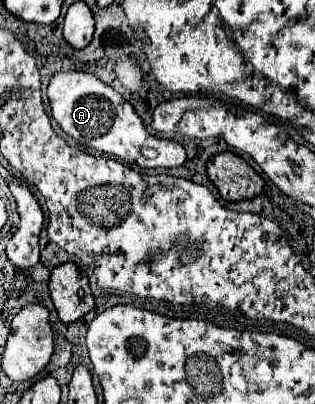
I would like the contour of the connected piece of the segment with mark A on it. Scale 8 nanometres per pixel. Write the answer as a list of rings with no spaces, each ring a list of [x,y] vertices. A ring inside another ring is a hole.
[[[59,71],[51,79],[47,95],[51,101],[53,119],[85,149],[95,149],[141,169],[177,169],[187,161],[187,153],[177,141],[149,135],[135,109],[113,87],[101,83],[95,75],[83,71]]]

